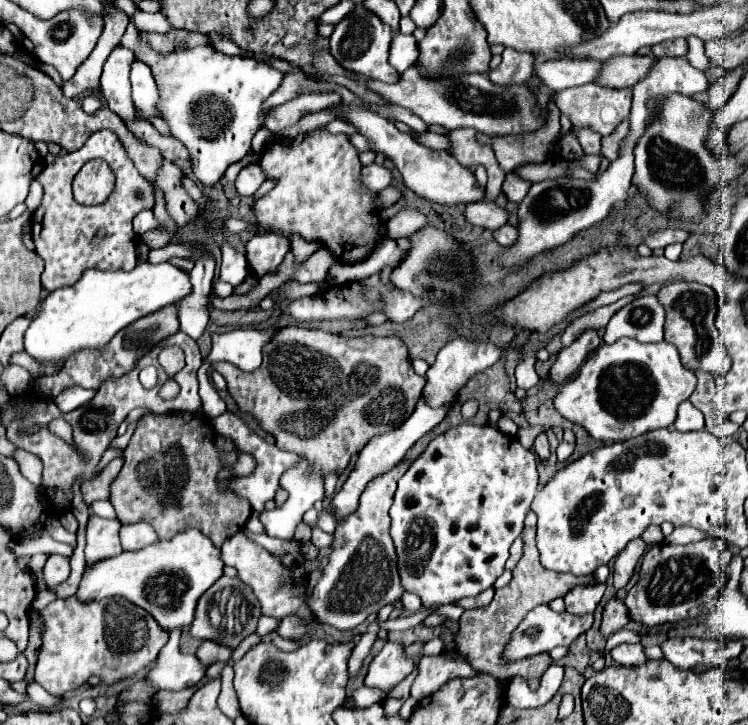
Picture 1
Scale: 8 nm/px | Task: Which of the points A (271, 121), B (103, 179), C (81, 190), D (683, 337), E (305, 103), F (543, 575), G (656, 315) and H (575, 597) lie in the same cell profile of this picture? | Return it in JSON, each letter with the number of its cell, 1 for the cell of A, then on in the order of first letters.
{"A":1,"B":2,"C":2,"D":3,"E":1,"F":4,"G":5,"H":6}

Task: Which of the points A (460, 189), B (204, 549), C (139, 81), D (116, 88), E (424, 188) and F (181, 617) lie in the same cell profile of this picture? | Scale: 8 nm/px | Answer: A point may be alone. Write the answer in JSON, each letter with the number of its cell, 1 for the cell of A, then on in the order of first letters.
{"A":1,"B":2,"C":3,"D":4,"E":1,"F":2}

